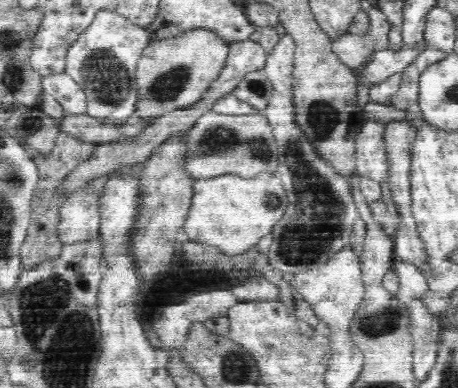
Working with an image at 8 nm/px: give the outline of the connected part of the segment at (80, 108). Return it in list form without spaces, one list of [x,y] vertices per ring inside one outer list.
[[[63,72],[42,77],[44,93],[52,95],[66,111],[66,115],[76,116],[87,112],[87,98],[83,90]]]

